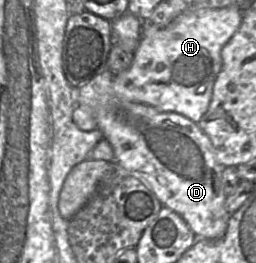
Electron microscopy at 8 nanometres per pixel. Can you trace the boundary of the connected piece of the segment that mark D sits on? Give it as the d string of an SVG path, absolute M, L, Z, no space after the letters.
M106 69L80 85L77 91L79 105L87 105L93 109L96 128L103 133L103 139L110 143L114 161L143 180L162 206L178 213L185 220L196 238L216 240L223 237L232 214L225 209L227 196L220 181L221 172L225 167L216 161L208 136L197 123L179 113L160 111L153 106L118 97L112 88L113 76L114 74Z

